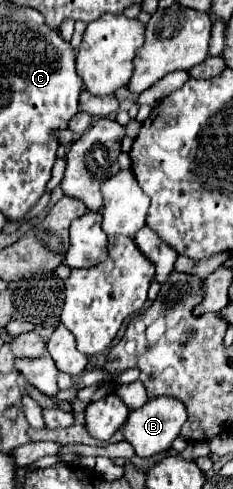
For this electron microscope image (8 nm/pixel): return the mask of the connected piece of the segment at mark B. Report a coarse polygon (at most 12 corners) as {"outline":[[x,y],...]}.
{"outline":[[173,397],[131,411],[123,435],[139,457],[167,451],[185,407]]}

